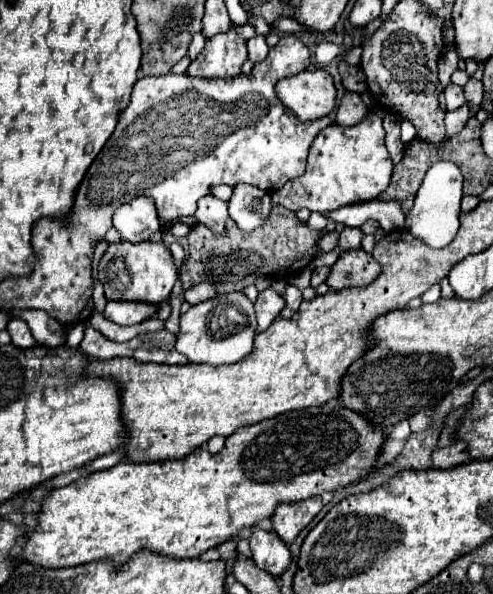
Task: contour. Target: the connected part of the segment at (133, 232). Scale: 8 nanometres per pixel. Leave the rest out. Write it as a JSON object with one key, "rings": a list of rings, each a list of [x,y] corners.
{"rings":[[[140,195],[128,203],[122,203],[114,213],[114,227],[120,231],[122,239],[130,243],[148,241],[162,227],[152,197]]]}

